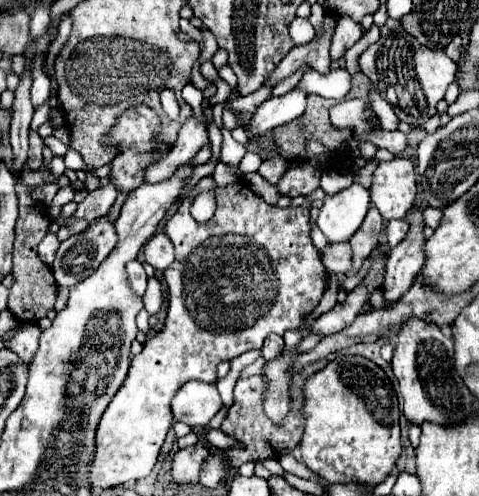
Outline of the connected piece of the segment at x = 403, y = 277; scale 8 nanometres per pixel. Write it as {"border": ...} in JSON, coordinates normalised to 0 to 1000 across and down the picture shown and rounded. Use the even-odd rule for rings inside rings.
{"border":[[[864,417],[856,433],[848,433],[848,446],[856,450],[856,466],[839,490],[831,490],[806,526],[806,554],[797,575],[797,595],[806,615],[814,619],[827,611],[864,571],[864,558],[881,542],[885,530],[885,450],[881,450],[881,425]]]}

